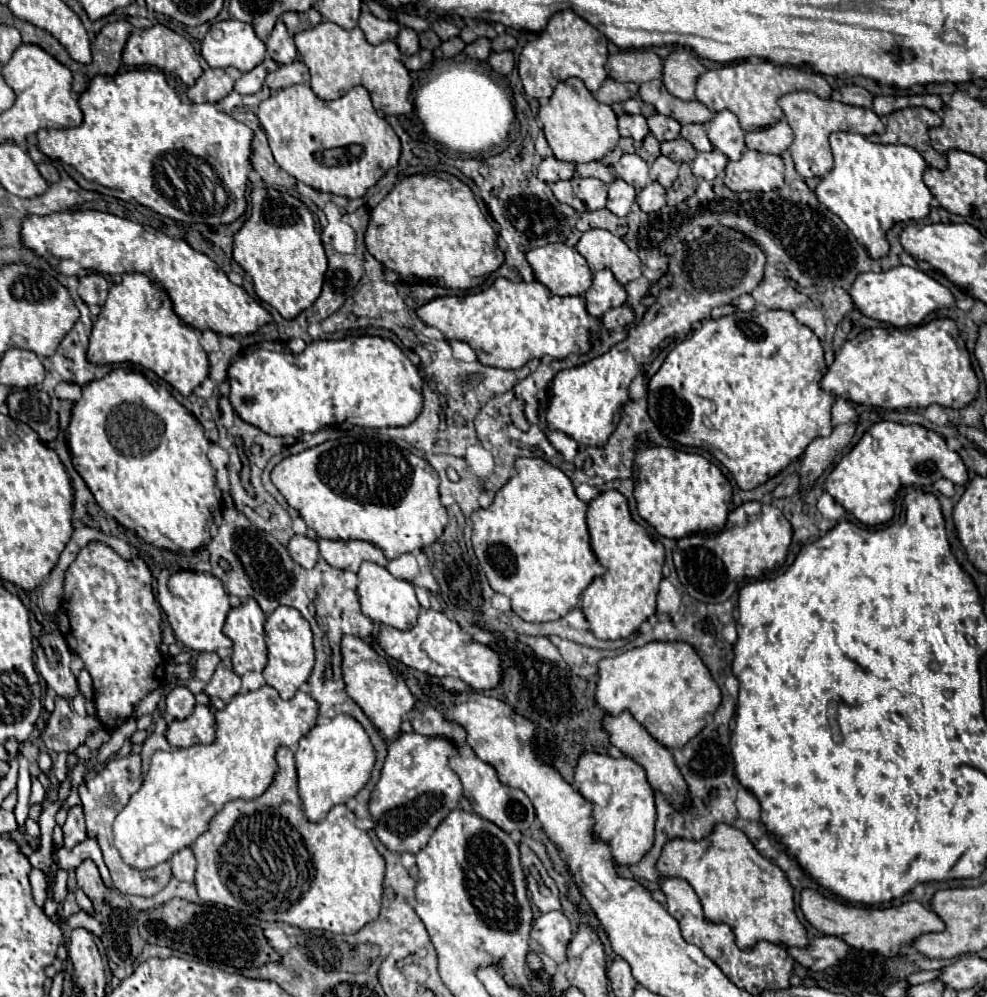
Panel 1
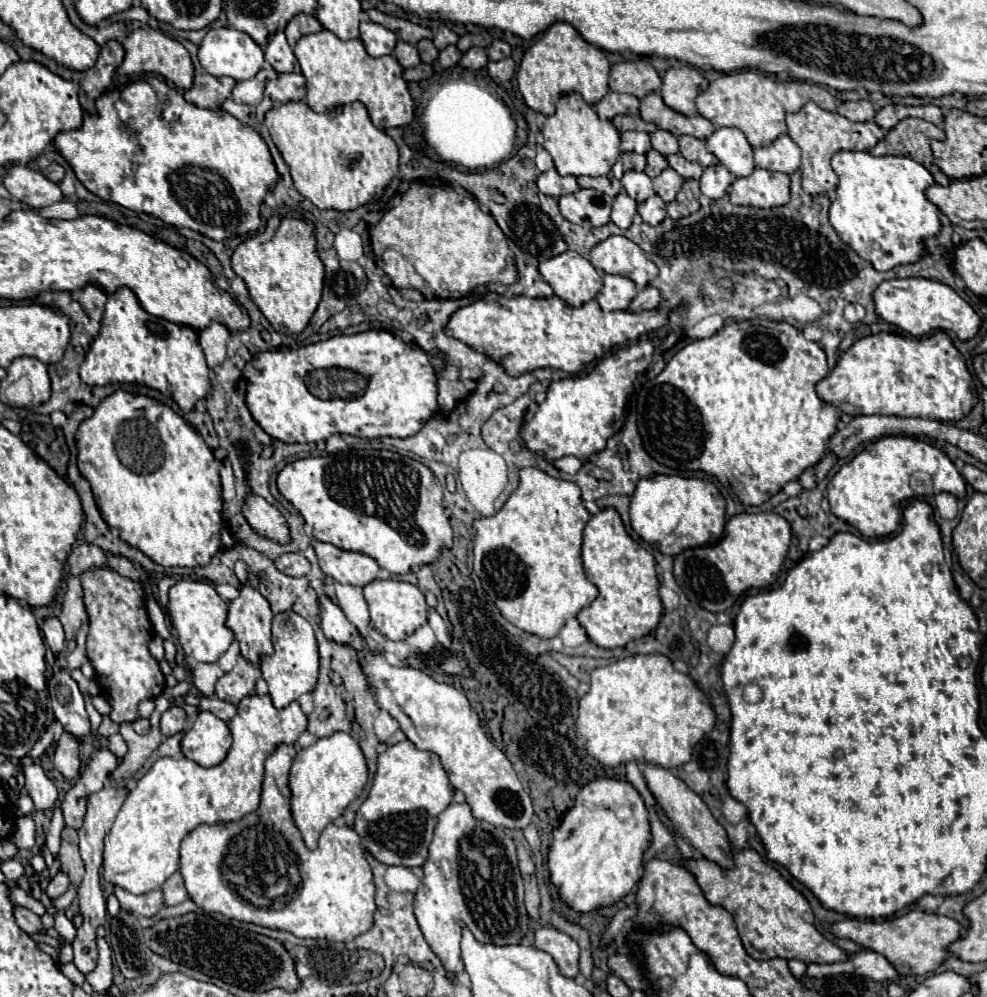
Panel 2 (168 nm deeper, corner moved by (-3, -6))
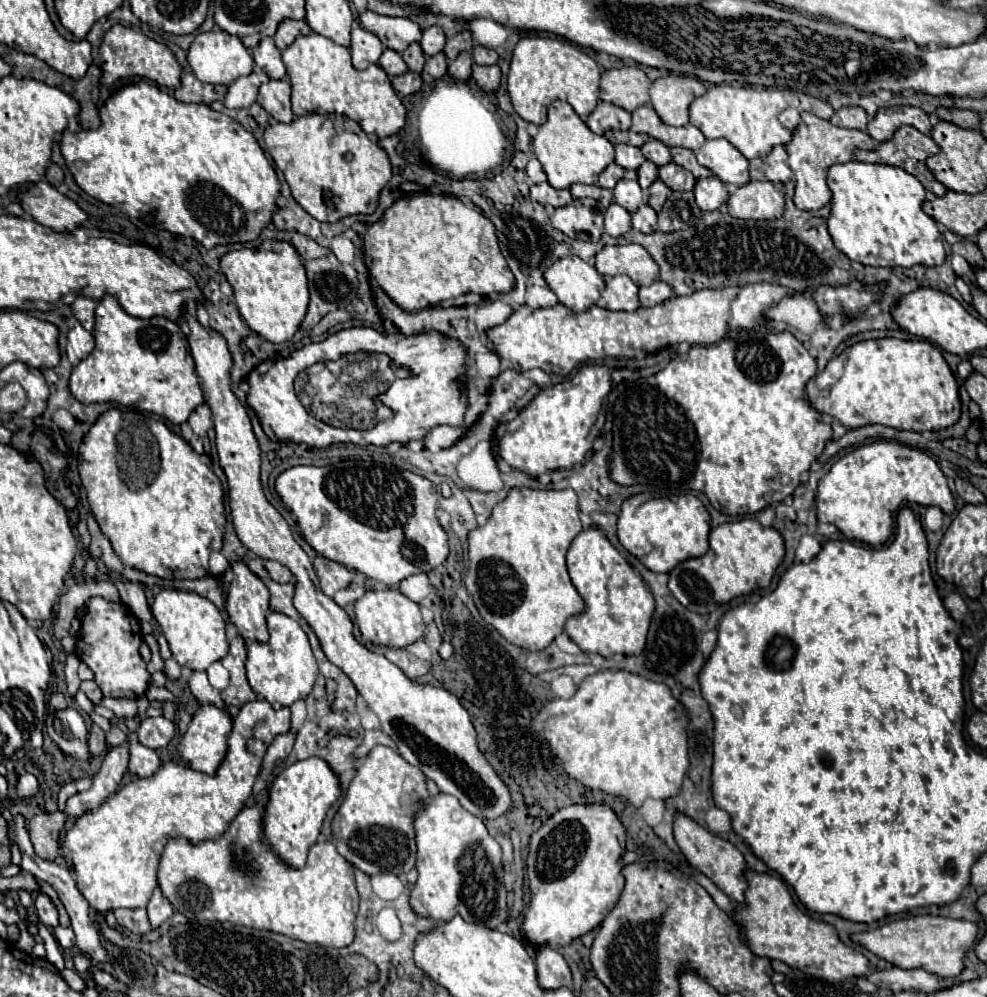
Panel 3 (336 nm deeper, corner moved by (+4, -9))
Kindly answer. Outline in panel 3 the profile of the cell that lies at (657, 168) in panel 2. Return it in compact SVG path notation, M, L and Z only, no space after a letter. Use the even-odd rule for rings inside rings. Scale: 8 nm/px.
M643 162L643 166L639 166L639 170L637 170L637 174L639 174L639 184L641 184L641 188L645 190L645 188L649 188L655 180L657 180L657 166L653 164L653 162Z

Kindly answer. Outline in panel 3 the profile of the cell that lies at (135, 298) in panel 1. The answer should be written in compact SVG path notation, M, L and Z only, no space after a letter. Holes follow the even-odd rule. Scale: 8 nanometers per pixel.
M107 294L97 302L95 310L95 350L83 358L71 372L69 388L79 402L117 402L123 406L131 406L137 410L153 412L159 416L165 416L173 424L183 424L189 414L205 402L203 390L199 386L199 378L195 374L195 362L191 358L191 350L187 350L187 340L181 328L167 320L167 318L133 318L129 316L117 302L115 296Z

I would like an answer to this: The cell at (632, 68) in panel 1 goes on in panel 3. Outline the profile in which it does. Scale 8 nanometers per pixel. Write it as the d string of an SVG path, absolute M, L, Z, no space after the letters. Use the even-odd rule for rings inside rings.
M637 66L611 68L601 74L599 98L633 112L635 108L649 104L649 84L651 80Z

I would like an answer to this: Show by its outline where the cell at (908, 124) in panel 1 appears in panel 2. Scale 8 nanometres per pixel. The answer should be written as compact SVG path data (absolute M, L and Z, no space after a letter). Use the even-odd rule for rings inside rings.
M902 119L894 129L890 129L886 133L886 137L870 149L872 155L902 155L902 157L910 157L916 163L924 165L934 181L942 187L950 185L950 179L938 169L938 165L934 163L932 157L932 149L930 149L930 141L932 139L944 139L944 131L934 127L932 123L924 121L924 119Z

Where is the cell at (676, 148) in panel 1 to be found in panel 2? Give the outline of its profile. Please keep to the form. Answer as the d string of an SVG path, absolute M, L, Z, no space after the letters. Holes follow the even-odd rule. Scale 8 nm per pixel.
M676 153L676 155L668 155L666 159L668 159L668 165L670 165L682 179L696 179L696 181L700 179L700 175L702 175L702 167L698 167L698 163L690 163L690 161L682 159L680 153Z

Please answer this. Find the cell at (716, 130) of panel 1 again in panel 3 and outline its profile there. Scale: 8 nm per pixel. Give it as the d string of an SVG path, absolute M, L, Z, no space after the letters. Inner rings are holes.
M725 138L707 140L697 152L697 162L709 168L719 180L731 186L743 186L749 182L747 158Z

